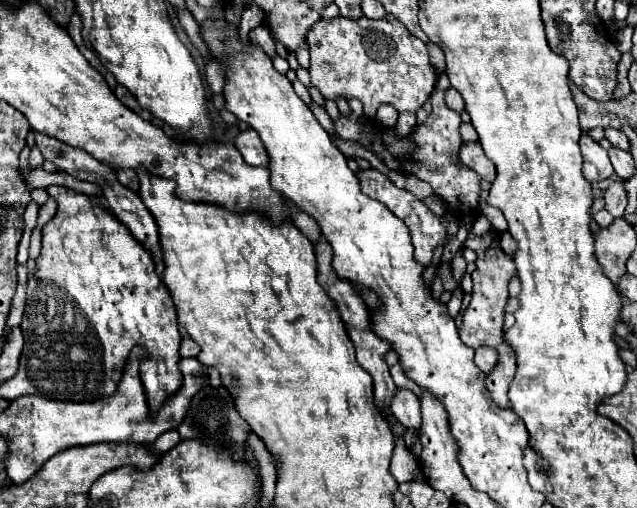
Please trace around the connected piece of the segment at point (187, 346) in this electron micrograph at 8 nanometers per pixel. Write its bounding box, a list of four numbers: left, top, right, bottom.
[180,337,200,357]

